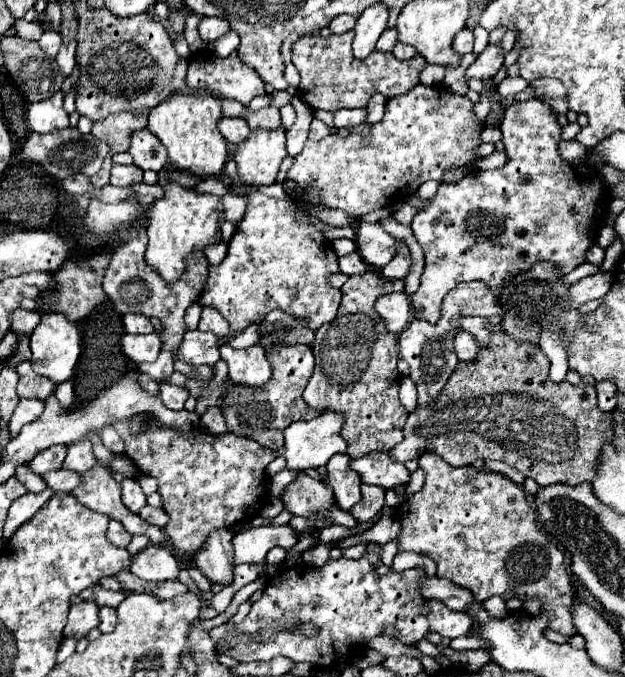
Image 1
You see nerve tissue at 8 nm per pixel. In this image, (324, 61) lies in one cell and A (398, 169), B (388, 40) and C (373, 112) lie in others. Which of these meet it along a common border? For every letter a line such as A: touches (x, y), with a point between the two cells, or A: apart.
A: touches (404, 93)
B: touches (383, 50)
C: touches (375, 94)

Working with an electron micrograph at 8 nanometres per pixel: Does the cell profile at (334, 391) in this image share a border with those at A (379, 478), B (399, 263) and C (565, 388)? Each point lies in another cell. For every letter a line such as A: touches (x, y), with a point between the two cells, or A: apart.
A: touches (370, 452)
B: touches (387, 278)
C: touches (403, 436)

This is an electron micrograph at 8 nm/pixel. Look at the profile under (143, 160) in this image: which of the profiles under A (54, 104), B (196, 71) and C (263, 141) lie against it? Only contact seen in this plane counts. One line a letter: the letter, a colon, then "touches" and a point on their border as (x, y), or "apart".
A: apart
B: apart
C: apart

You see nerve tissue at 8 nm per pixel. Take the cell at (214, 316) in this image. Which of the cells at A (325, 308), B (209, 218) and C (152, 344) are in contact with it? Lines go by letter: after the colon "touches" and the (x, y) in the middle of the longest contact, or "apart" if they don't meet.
A: touches (222, 316)
B: apart
C: apart

